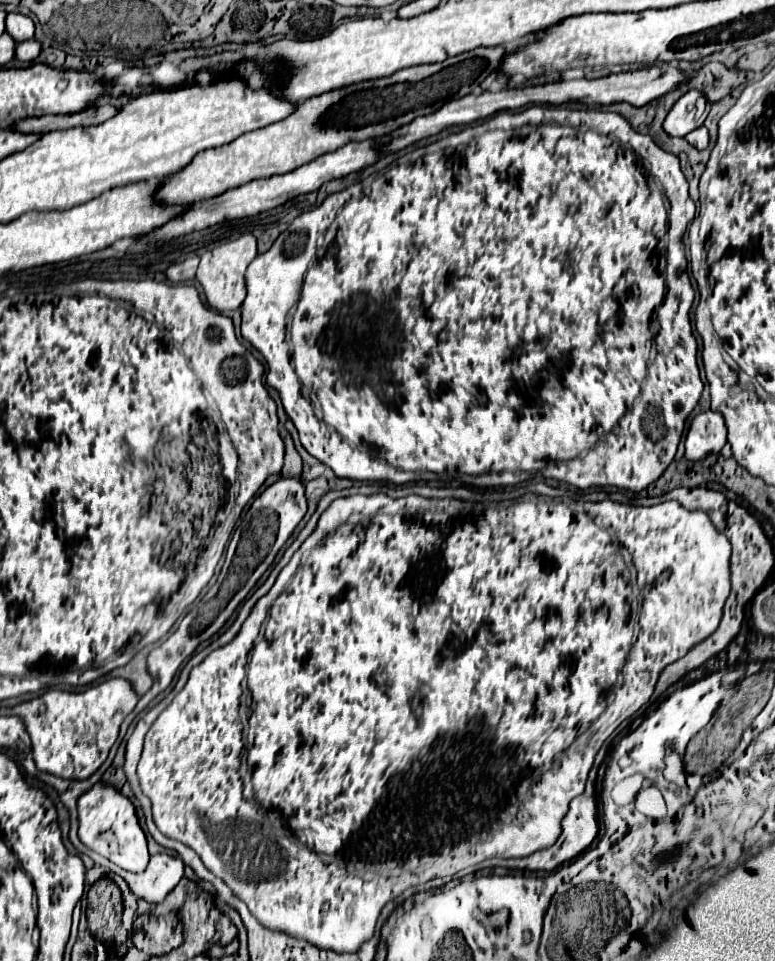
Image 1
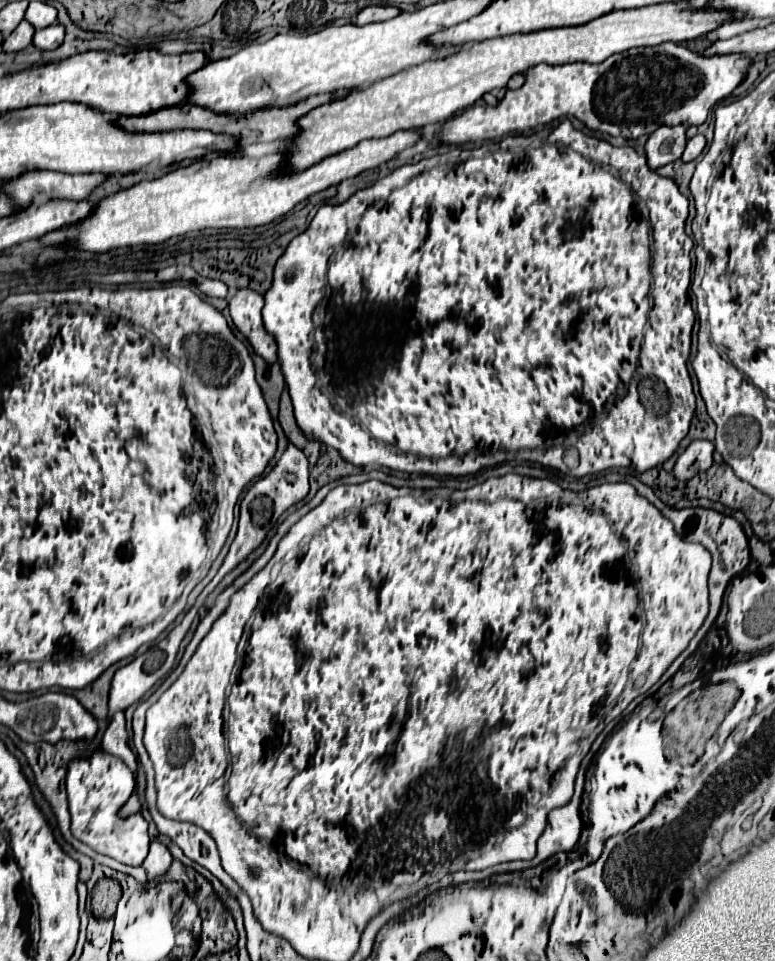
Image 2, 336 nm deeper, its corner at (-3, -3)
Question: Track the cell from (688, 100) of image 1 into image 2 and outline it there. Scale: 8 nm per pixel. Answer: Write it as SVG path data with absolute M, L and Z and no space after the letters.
M660 126L646 142L648 166L652 170L666 166L682 156L686 146L686 126Z

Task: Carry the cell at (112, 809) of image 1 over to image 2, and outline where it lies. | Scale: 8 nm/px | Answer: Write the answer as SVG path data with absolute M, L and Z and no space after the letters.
M96 750L88 760L74 760L68 766L68 804L72 816L72 834L92 850L106 854L122 864L138 866L148 852L148 824L142 814L120 818L118 810L134 792L134 776L130 768L116 756Z

